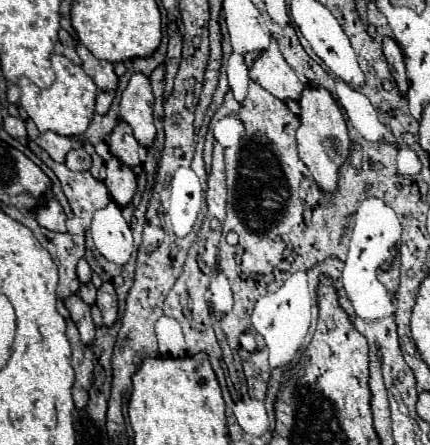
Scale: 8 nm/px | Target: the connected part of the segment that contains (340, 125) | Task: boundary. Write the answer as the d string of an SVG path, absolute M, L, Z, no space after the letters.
M305 88L303 96L299 100L299 106L301 106L301 114L299 114L301 126L297 130L299 158L313 174L317 186L327 194L333 194L337 190L337 182L339 182L339 168L343 166L343 162L347 160L347 156L351 152L351 140L347 134L345 118L341 114L337 102L325 88Z

